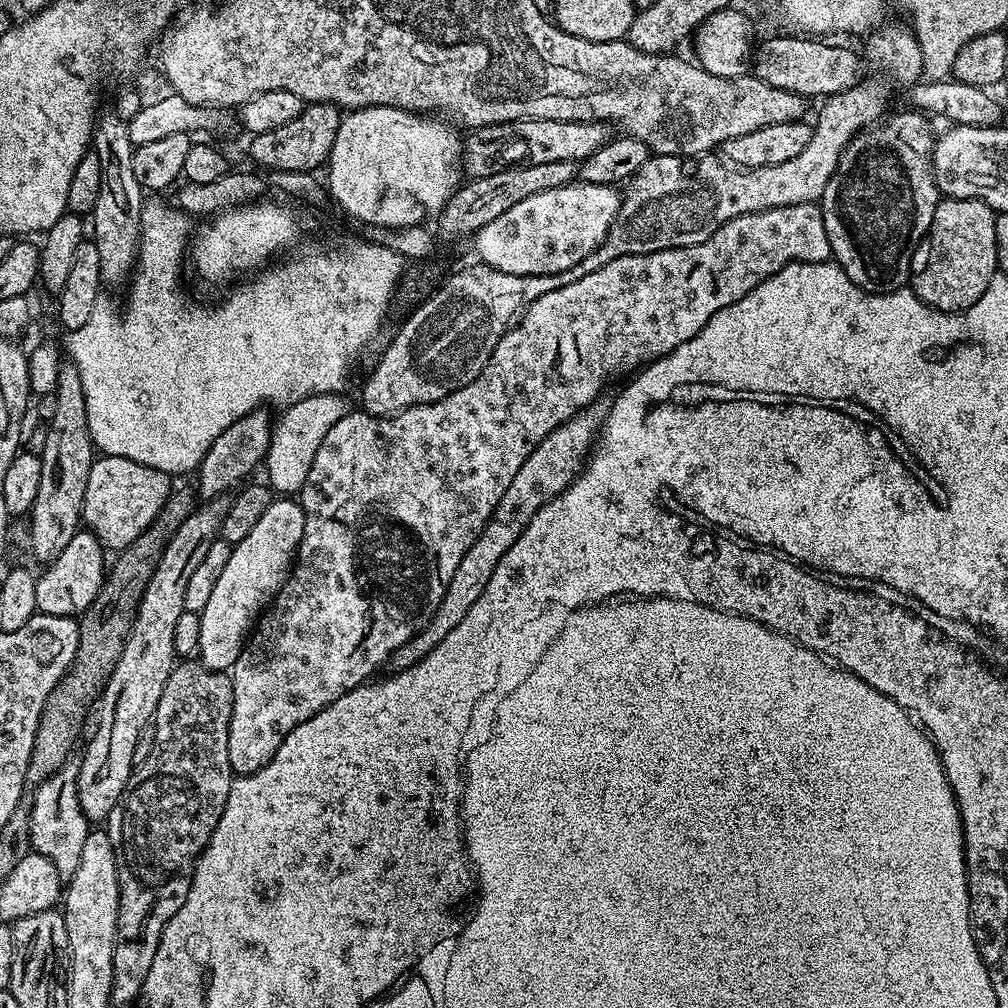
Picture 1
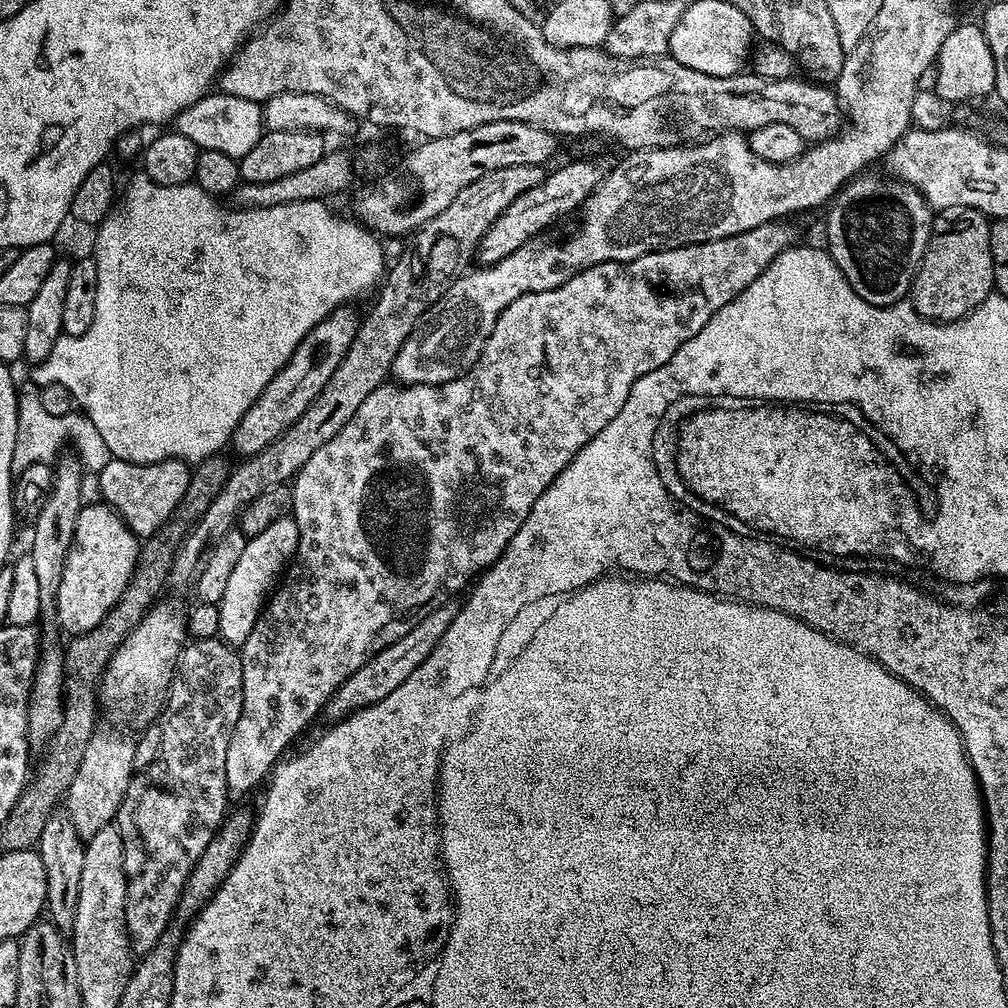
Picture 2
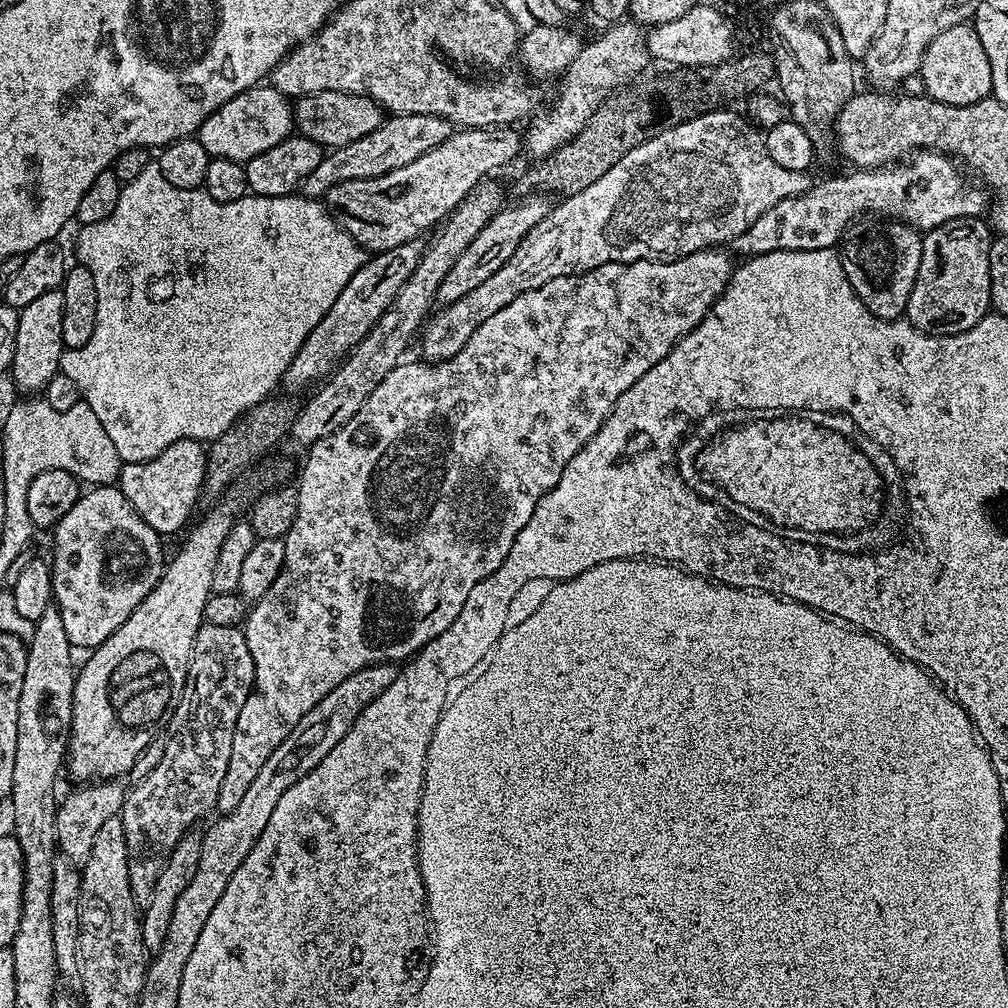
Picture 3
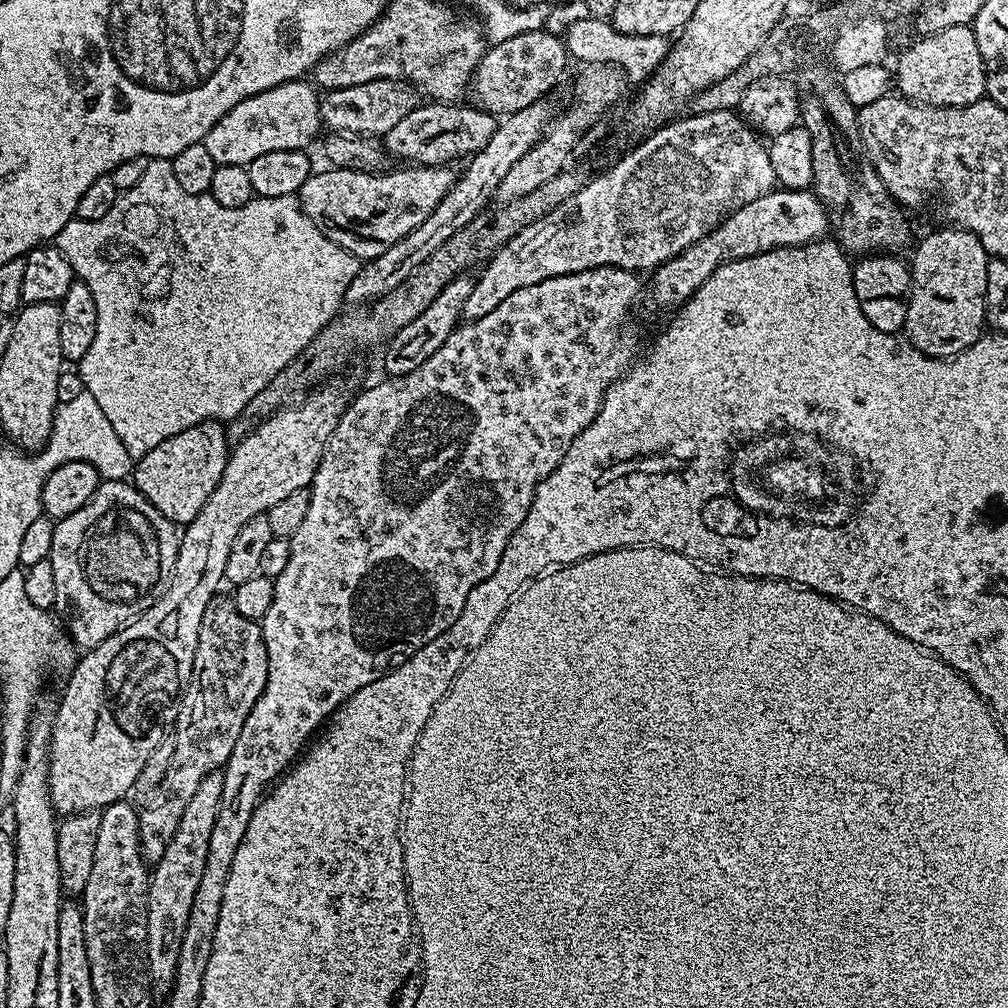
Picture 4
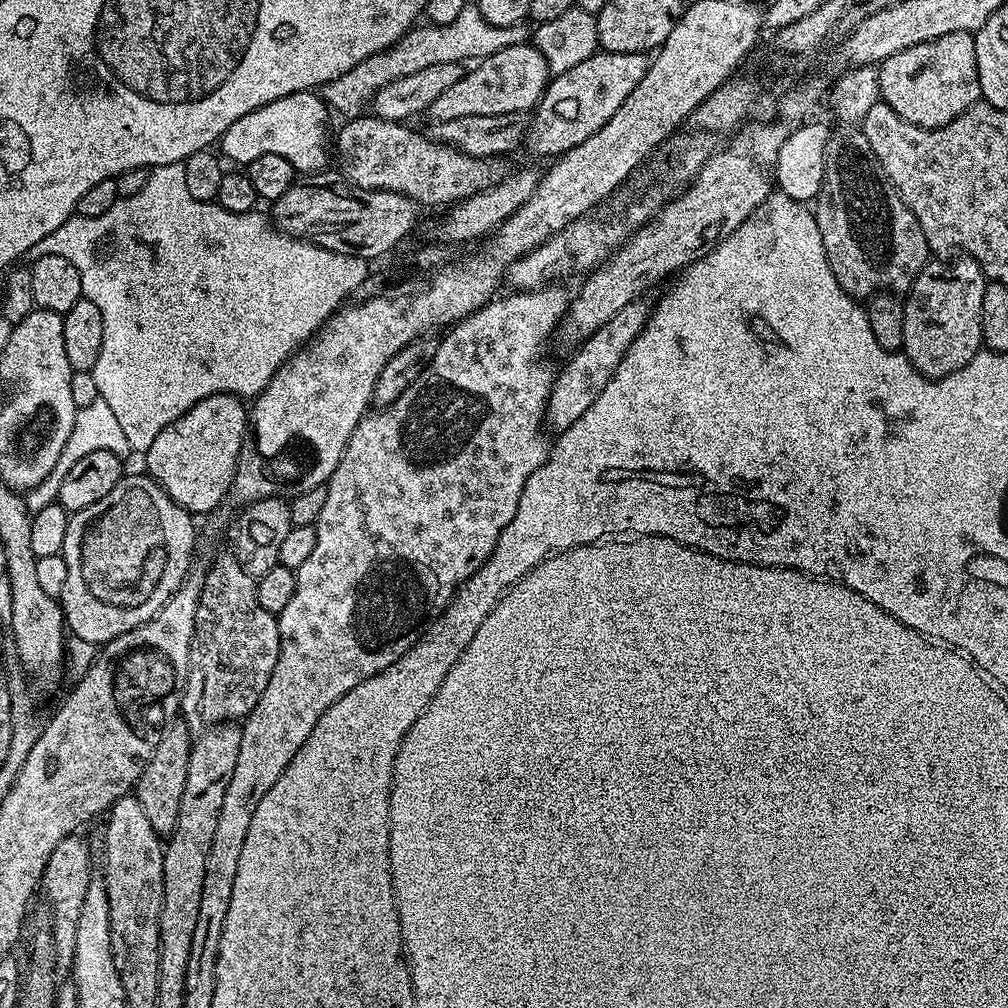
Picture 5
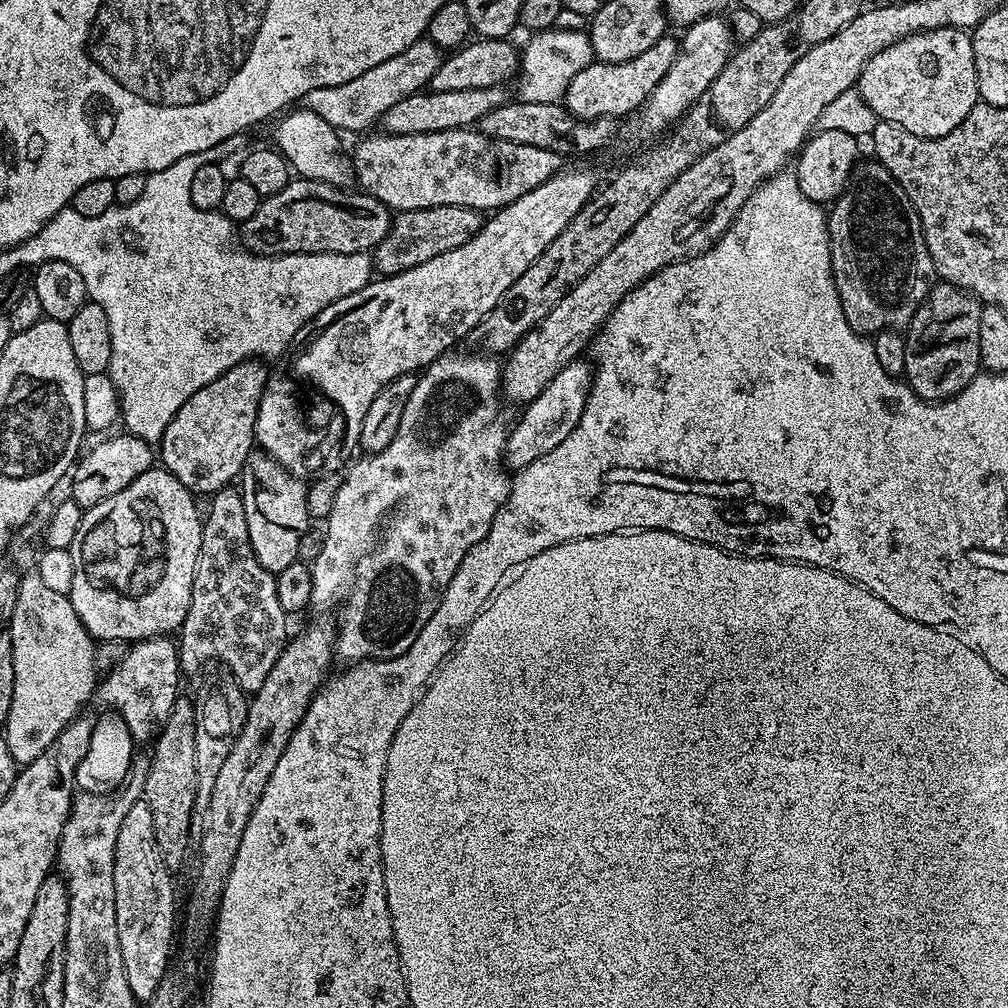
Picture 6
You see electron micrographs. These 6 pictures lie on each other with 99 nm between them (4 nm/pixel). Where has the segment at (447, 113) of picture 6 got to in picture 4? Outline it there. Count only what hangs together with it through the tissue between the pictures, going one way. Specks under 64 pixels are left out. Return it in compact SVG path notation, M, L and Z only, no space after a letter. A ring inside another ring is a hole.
M541 30L506 38L506 42L492 44L478 62L470 85L471 103L497 118L526 110L526 106L549 95L547 92L563 78L568 62L570 55L565 41L557 33Z

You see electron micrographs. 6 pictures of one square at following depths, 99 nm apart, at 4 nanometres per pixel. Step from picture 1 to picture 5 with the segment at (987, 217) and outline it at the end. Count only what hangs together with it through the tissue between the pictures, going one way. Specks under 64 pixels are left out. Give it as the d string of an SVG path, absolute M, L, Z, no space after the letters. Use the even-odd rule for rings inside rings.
M963 254L955 258L932 258L925 264L904 305L905 356L929 380L962 370L981 351L980 315L986 277L978 262Z

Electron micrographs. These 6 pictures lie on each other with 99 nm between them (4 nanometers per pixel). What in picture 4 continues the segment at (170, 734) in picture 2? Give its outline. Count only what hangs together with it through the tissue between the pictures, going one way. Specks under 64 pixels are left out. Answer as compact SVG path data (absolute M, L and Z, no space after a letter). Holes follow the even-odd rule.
M214 598L202 614L194 666L174 716L176 733L171 737L174 754L170 766L166 766L164 783L151 789L152 797L138 812L140 852L149 866L166 854L166 846L170 846L170 838L178 830L178 818L182 818L182 810L194 798L202 778L223 769L230 750L234 750L234 742L238 742L238 734L242 734L246 714L250 714L266 686L268 659L259 623L243 616L231 599L220 599Z

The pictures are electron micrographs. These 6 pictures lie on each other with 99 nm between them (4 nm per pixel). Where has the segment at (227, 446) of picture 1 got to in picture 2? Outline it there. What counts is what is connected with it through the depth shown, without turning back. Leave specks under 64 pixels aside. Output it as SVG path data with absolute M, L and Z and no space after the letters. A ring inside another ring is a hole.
M352 306L335 308L329 316L322 318L322 322L318 322L318 326L314 326L314 330L306 334L306 338L302 338L302 342L298 342L294 354L290 354L282 370L278 370L278 374L266 382L266 390L258 394L250 410L242 414L238 426L233 430L230 448L237 452L237 457L247 458L266 450L270 442L290 430L290 426L302 418L314 398L322 394L322 386L330 382L330 374L342 366L342 358L346 358L346 350L350 350L350 342L354 342L357 327L358 315Z

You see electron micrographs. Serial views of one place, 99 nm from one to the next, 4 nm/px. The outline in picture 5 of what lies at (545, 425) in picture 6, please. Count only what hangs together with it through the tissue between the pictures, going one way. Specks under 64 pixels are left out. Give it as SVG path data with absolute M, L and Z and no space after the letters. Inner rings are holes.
M639 298L622 306L613 318L600 327L594 334L583 341L578 347L578 351L568 362L568 364L555 375L552 381L552 392L548 396L548 410L546 413L546 424L549 429L553 428L553 433L563 434L567 428L574 426L590 406L594 406L594 401L598 399L598 394L606 390L606 383L613 377L617 366L621 364L625 350L632 344L634 338L644 329L645 323L650 315L650 306Z

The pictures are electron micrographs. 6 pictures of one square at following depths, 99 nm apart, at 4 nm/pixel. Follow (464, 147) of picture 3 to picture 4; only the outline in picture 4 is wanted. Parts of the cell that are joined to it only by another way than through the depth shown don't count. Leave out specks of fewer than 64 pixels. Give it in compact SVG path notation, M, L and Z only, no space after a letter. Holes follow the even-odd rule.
M333 166L325 167L325 169L325 172L313 171L312 175L306 178L306 182L302 182L298 193L300 208L306 214L306 218L310 218L310 222L314 222L314 226L320 228L322 234L326 234L326 238L330 238L330 242L338 242L338 246L342 246L342 250L354 254L361 262L378 258L378 254L386 254L386 250L390 250L390 246L394 246L394 242L406 238L406 234L410 234L410 230L414 230L414 226L418 226L418 222L426 222L426 218L430 218L430 210L434 210L434 206L438 206L438 202L442 202L442 198L448 193L450 186L457 178L457 173L451 172L451 167L448 166L400 166L397 172L388 172L389 170L361 172L354 168Z

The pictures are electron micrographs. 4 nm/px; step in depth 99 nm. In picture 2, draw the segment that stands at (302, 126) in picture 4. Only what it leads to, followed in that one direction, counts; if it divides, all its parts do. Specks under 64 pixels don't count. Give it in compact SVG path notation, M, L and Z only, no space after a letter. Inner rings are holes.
M216 90L194 102L186 110L176 115L175 131L181 132L190 142L194 142L201 150L219 150L221 154L242 157L264 135L264 113L261 105L254 100L238 98Z

